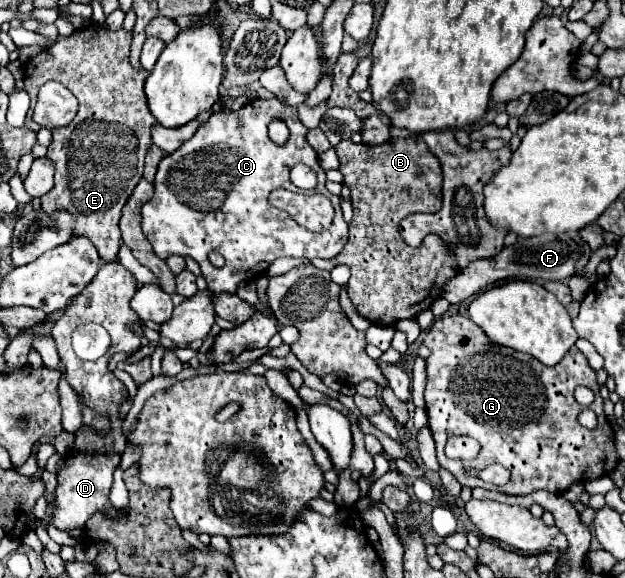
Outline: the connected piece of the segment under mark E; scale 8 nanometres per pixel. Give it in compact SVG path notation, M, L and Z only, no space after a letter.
M96 22L88 24L82 30L72 32L70 36L58 36L56 44L42 50L38 56L26 62L24 66L24 84L26 92L30 96L30 110L26 116L26 127L37 132L41 127L32 119L33 109L37 102L37 96L42 84L50 80L62 82L80 102L80 110L70 126L52 130L52 142L48 146L48 158L56 166L56 184L54 188L44 194L42 208L50 214L56 208L66 208L68 212L76 214L78 222L74 228L74 236L88 236L92 244L98 248L98 254L102 260L112 262L116 260L118 248L120 248L120 216L126 200L134 192L134 186L142 178L144 170L144 158L152 146L150 130L156 124L156 118L150 114L144 94L144 80L148 72L136 72L130 62L130 42L132 42L132 30L108 30L106 26L100 26Z

